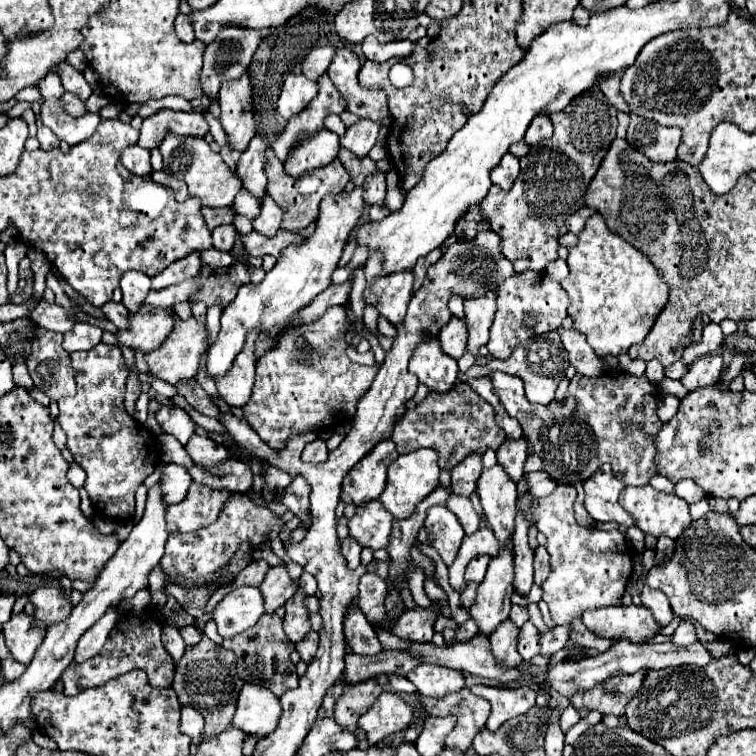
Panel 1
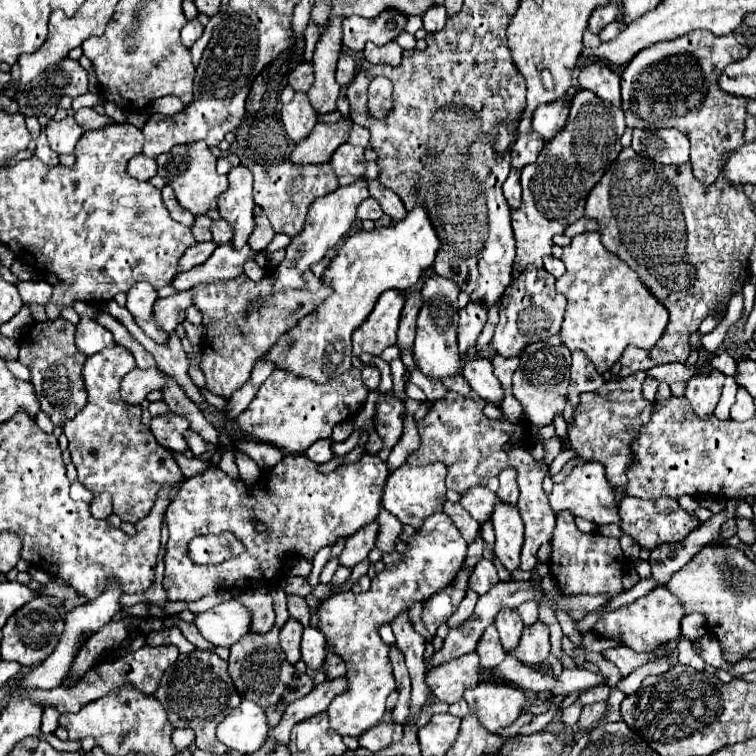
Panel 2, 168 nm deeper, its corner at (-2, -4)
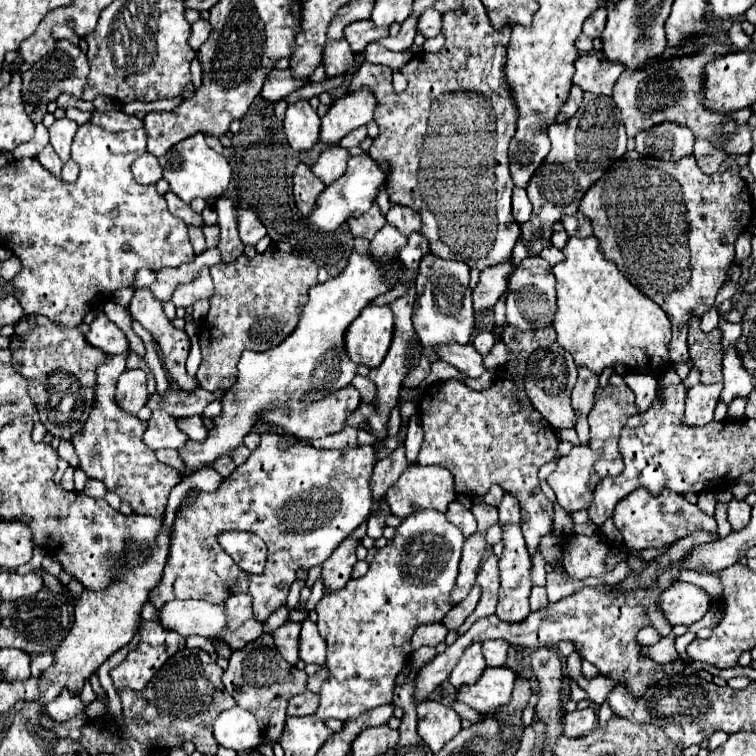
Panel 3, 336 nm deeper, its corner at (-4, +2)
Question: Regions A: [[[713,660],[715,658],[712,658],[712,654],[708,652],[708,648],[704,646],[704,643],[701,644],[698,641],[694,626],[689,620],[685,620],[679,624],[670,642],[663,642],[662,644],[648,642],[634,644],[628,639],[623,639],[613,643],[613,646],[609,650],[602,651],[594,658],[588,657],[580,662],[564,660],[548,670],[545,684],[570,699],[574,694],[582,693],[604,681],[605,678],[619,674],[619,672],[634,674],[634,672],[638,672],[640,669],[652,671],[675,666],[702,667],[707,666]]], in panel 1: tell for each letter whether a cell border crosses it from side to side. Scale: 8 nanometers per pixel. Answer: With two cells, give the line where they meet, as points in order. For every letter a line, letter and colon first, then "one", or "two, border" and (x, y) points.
A: two, border (698, 641), (696, 640), (688, 645), (675, 645), (670, 642)

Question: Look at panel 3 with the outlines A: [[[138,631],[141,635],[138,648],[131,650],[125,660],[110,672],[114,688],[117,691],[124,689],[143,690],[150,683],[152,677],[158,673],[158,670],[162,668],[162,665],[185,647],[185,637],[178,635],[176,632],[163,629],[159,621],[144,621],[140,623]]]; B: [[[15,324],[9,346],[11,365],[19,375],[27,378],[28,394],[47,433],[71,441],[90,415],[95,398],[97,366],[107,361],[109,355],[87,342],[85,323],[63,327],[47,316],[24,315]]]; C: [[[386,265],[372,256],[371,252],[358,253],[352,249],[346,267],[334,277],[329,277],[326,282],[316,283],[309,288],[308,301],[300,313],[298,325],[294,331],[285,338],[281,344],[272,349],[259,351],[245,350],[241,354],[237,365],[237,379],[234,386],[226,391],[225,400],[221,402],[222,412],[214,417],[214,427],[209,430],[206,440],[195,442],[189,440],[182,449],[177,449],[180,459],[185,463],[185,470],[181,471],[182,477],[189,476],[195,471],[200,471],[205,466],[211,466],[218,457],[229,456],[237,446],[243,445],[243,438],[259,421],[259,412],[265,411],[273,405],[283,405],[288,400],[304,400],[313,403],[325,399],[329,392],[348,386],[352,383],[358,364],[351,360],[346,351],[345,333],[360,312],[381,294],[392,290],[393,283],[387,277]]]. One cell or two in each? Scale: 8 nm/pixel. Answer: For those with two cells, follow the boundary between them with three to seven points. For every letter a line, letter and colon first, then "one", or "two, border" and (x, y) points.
A: one
B: one
C: one

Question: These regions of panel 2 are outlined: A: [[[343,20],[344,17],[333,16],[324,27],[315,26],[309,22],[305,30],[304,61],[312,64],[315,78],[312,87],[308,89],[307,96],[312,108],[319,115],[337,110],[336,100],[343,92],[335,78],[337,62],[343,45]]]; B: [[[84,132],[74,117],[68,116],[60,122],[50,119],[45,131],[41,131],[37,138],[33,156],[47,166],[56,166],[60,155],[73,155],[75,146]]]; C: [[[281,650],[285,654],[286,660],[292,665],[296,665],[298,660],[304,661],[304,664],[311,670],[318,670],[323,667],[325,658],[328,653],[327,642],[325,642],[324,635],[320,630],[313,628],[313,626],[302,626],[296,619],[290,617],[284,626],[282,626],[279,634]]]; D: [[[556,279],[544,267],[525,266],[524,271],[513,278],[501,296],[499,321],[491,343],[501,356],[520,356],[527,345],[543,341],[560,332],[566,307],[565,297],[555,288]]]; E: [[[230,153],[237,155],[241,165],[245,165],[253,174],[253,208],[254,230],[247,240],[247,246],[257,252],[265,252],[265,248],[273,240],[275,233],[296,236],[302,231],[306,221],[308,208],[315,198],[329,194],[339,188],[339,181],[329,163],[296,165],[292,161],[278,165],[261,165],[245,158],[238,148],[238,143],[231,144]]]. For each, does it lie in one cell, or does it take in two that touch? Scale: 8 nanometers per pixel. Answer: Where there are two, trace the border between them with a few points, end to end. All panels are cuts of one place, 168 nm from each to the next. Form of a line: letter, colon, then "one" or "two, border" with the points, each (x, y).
A: two, border (328, 23), (314, 46), (312, 62)
B: two, border (45, 131), (48, 145), (58, 157)
C: two, border (305, 626), (302, 630), (299, 645), (301, 658)
D: one
E: two, border (255, 205), (266, 216), (274, 233)

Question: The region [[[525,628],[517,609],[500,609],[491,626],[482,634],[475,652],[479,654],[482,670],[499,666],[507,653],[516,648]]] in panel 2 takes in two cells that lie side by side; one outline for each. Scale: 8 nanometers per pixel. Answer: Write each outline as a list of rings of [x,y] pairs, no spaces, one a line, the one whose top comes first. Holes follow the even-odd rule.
[[[500,609],[493,624],[499,634],[504,651],[510,653],[513,648],[516,648],[525,628],[524,621],[517,609]]]
[[[494,624],[488,626],[488,629],[482,634],[475,652],[479,654],[482,670],[491,671],[495,666],[499,666],[506,658],[499,634]]]

